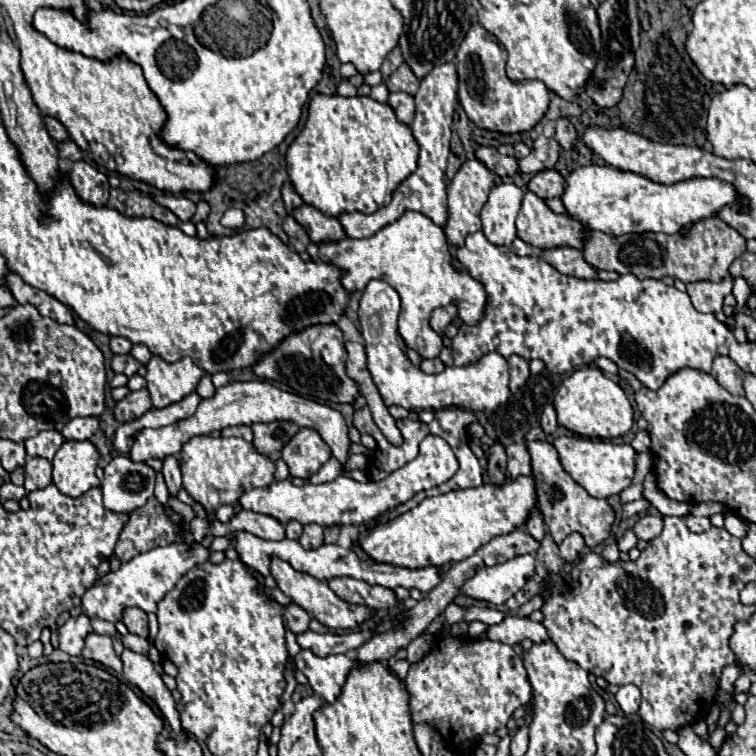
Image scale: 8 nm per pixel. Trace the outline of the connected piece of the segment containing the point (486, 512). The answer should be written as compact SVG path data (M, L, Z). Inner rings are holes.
M532 475L504 479L504 483L484 483L472 489L456 489L444 495L426 497L420 505L374 529L362 529L360 549L374 561L398 567L430 567L458 563L474 555L482 545L498 535L508 535L524 527L528 513L536 509L536 481Z

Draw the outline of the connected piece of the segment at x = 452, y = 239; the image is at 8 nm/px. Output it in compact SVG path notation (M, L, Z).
M468 159L460 171L454 175L454 179L448 185L448 221L444 225L444 235L452 247L460 247L464 245L464 239L476 231L480 231L480 209L484 207L488 193L492 189L492 185L496 183L496 175L490 173L484 163L480 163L478 159Z

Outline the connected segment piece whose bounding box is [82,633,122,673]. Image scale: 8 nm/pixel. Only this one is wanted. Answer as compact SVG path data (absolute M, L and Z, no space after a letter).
M90 633L86 637L84 649L82 649L82 657L84 659L92 659L96 663L102 663L104 667L114 669L116 673L122 673L122 661L120 661L120 657L116 657L116 653L112 649L112 639L106 637L106 635Z

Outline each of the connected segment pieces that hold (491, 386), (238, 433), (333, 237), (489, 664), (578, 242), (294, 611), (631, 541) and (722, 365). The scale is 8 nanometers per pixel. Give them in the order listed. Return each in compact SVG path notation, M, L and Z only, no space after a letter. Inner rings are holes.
M370 281L364 289L360 301L360 329L364 335L364 347L368 355L368 371L380 389L384 403L400 405L410 411L420 409L444 409L444 407L460 407L468 411L484 411L492 413L496 407L504 405L510 397L508 389L508 365L500 353L486 353L478 361L462 365L462 367L446 367L442 373L428 375L420 367L412 365L406 353L398 343L398 313L400 313L400 297L386 281Z
M240 425L240 427L226 427L222 431L222 437L242 437L246 441L252 441L252 429L246 427L246 425Z
M300 205L292 211L292 217L308 231L310 239L314 243L320 243L320 241L338 241L344 235L340 223L336 217L328 217L324 215L322 211L318 211L316 207L312 205Z
M452 637L452 639L436 639L430 653L410 665L408 677L404 681L406 691L410 695L410 715L414 723L430 723L440 729L444 743L450 751L468 755L472 753L472 745L468 739L494 733L496 729L504 727L506 721L512 717L514 709L524 707L532 697L532 687L528 681L528 673L522 665L518 653L504 643L488 641L488 639L470 639L470 637Z
M526 191L522 199L522 209L516 219L518 237L528 241L532 247L550 249L550 247L576 247L582 249L584 227L570 215L554 213L542 197L536 197L532 191Z
M290 603L286 609L284 609L284 619L286 619L286 627L294 633L294 635L300 635L304 631L308 631L308 625L312 621L312 617L298 605Z
M628 529L628 531L618 539L618 549L620 549L620 551L630 551L632 547L636 547L636 541L638 541L638 537L634 535L632 529Z
M716 357L714 363L712 363L712 369L710 369L710 375L726 389L730 391L732 395L744 395L744 389L742 389L742 377L744 377L744 371L730 359L730 357Z

